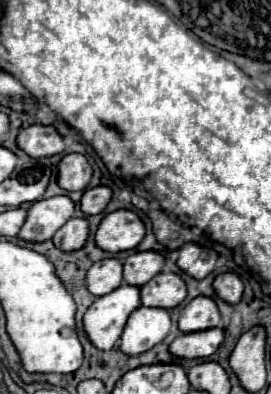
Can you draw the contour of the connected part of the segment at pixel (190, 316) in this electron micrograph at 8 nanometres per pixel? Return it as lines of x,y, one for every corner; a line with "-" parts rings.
197,296
193,298
181,312
179,318
179,330
181,332
199,332
207,328
215,328
221,322
219,308
213,298
207,296

